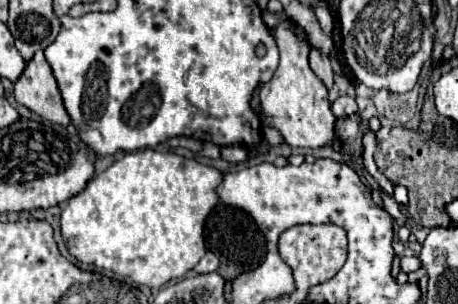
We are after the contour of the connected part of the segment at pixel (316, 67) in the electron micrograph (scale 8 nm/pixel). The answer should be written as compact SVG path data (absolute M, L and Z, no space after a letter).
M310 49L310 67L312 67L312 71L324 81L324 85L326 87L332 87L332 67L330 67L330 59L328 59L328 55L324 55L324 53L320 53L318 49Z

